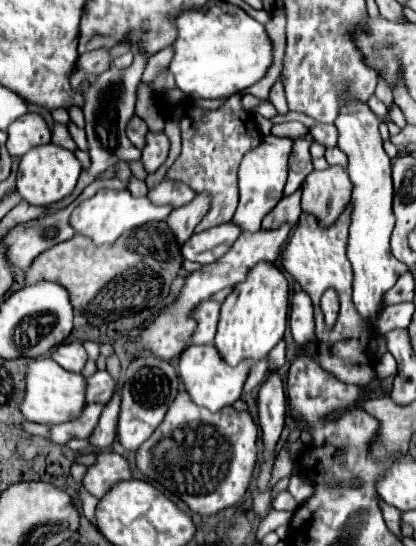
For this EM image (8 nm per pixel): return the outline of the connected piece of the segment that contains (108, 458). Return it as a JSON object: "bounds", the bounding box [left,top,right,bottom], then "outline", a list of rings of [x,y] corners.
{"bounds":[83,450,131,498],"outline":[[[105,450],[105,452],[99,452],[95,464],[87,468],[83,476],[83,486],[89,494],[93,494],[95,498],[101,498],[115,482],[129,480],[129,478],[131,478],[131,470],[127,460],[117,452]]]}

